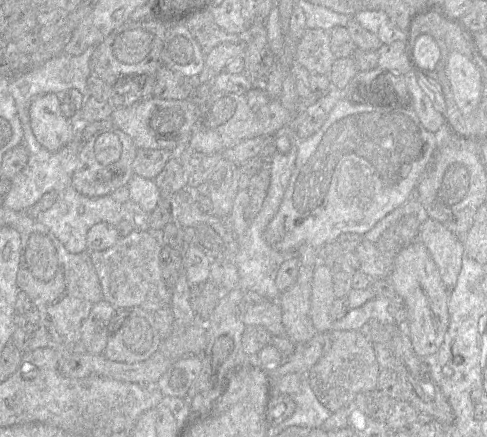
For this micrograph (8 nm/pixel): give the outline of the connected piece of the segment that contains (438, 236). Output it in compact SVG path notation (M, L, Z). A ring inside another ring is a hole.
M429 217L422 222L418 239L428 249L444 285L451 291L462 268L462 257L465 253L462 240L444 223Z

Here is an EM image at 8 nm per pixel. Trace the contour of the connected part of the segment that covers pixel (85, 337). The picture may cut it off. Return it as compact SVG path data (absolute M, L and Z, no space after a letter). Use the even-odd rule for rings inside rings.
M101 299L91 309L81 327L80 346L92 354L102 354L107 345L108 324L115 308Z

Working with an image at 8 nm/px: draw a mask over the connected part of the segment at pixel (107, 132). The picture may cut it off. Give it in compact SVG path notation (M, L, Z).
M114 126L98 131L79 150L72 186L89 198L110 195L115 189L127 186L134 175L133 162L137 149L131 137Z

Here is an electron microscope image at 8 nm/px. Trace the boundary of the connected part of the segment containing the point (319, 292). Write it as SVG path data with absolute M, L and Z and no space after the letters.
M324 263L316 266L311 290L310 314L317 333L331 331L330 310L335 300L332 283L332 271Z

